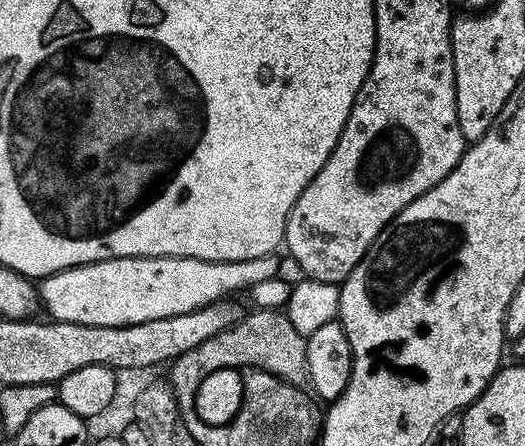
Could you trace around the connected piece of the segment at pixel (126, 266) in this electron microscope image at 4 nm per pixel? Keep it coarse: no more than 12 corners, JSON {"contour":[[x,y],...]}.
{"contour":[[121,257],[37,286],[55,321],[184,315],[279,276],[243,261]]}

